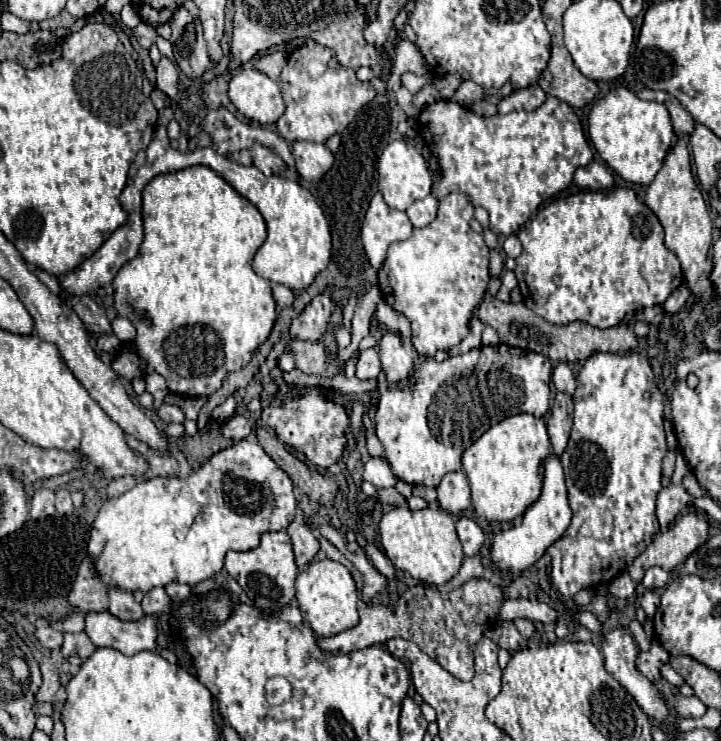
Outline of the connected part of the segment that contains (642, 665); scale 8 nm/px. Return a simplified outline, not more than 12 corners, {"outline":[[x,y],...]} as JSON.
{"outline":[[658,640],[638,652],[636,670],[650,682],[660,680],[660,662],[668,652]]}

